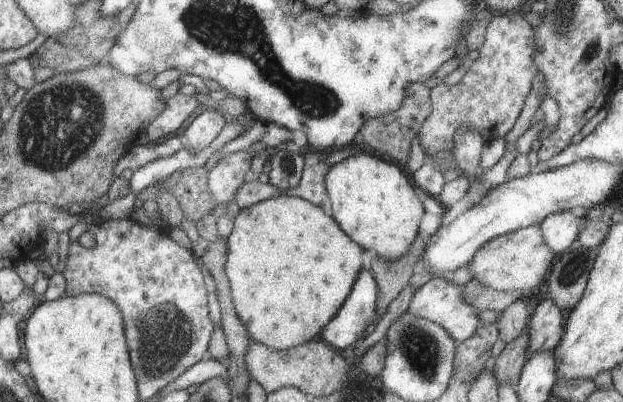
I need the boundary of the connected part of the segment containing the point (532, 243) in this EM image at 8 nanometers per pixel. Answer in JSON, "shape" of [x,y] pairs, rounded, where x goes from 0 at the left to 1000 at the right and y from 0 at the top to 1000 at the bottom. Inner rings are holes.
{"shape":[[[844,565],[815,585],[806,585],[783,609],[774,614],[774,624],[758,639],[758,649],[748,659],[748,669],[758,679],[758,699],[770,699],[777,714],[806,724],[806,729],[825,729],[838,724],[844,739],[857,734],[867,709],[876,704],[880,674],[889,654],[889,629],[880,619],[870,590],[867,565]]]}

